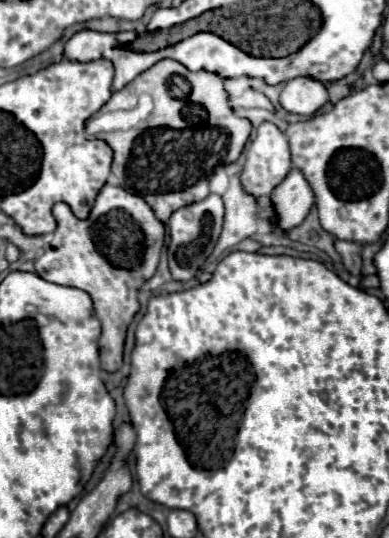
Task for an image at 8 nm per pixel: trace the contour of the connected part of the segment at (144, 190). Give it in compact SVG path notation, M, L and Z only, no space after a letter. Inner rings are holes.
M161 59L139 73L129 85L113 93L101 111L131 109L143 93L153 97L151 115L129 131L103 133L101 139L113 149L111 173L119 179L119 185L133 195L141 195L157 219L167 223L171 213L209 195L209 175L223 163L231 145L239 145L241 155L251 135L251 123L233 113L219 75L193 73L175 59Z

